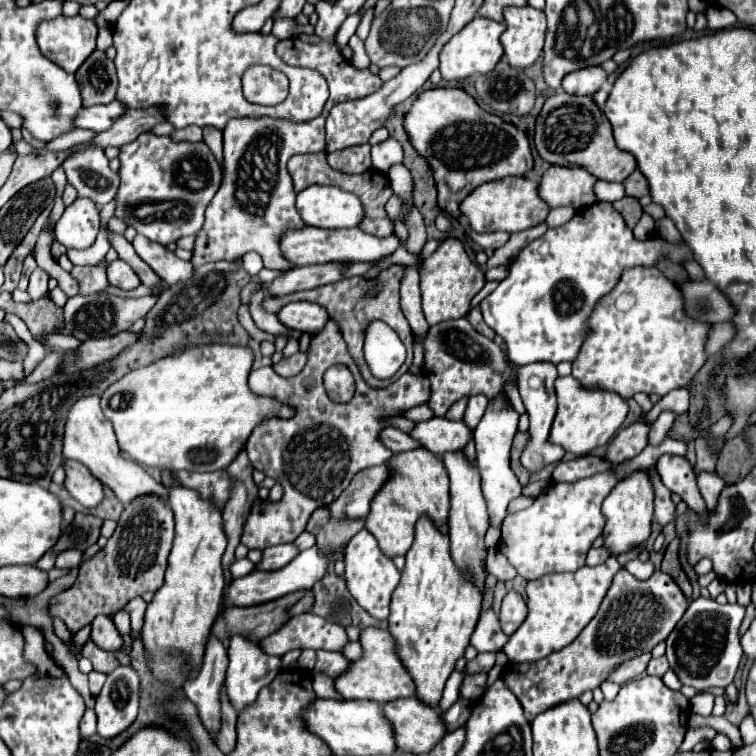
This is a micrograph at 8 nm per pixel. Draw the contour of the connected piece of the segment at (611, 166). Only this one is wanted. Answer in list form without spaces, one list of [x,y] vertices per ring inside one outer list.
[[[567,92],[549,96],[537,116],[535,148],[543,160],[557,166],[581,166],[599,180],[623,182],[637,170],[635,156],[617,148],[607,116],[591,96],[571,96]]]

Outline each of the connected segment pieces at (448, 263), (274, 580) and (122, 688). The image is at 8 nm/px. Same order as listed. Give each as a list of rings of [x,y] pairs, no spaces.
[[[455,236],[441,240],[439,248],[429,258],[425,258],[421,262],[419,278],[421,278],[419,286],[421,286],[421,298],[423,298],[423,312],[425,312],[425,318],[431,326],[437,322],[443,322],[443,320],[467,316],[471,298],[485,284],[483,270],[475,262],[469,260],[461,240]]]
[[[313,546],[313,548],[309,548],[309,550],[299,552],[287,566],[283,566],[283,568],[279,568],[279,570],[273,570],[273,572],[259,572],[259,570],[253,570],[251,574],[229,582],[229,586],[227,586],[225,594],[223,594],[223,604],[225,604],[225,606],[255,606],[255,604],[271,602],[271,600],[275,600],[275,598],[281,598],[281,596],[291,594],[291,592],[297,592],[297,590],[311,588],[319,578],[323,578],[325,568],[327,568],[327,562],[329,562],[329,556],[321,558],[321,556],[317,554],[317,548]]]
[[[119,666],[107,674],[107,682],[97,696],[97,734],[113,738],[123,732],[139,710],[139,674],[133,666]]]

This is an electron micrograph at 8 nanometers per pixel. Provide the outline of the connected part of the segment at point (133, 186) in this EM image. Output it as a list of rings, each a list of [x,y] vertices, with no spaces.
[[[143,132],[135,142],[119,148],[119,162],[121,184],[115,194],[115,218],[123,218],[137,234],[159,244],[169,244],[201,230],[205,208],[221,184],[221,166],[203,140],[177,142],[171,136]]]

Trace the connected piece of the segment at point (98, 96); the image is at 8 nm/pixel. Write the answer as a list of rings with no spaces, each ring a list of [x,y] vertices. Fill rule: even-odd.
[[[95,50],[77,70],[75,78],[81,88],[85,108],[95,104],[109,104],[115,100],[115,92],[119,86],[117,72],[115,64],[103,52]]]

